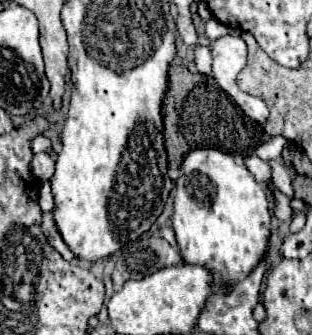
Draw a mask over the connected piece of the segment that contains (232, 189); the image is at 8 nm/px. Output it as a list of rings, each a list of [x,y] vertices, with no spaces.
[[[197,148],[193,152],[187,152],[181,170],[183,176],[179,176],[175,182],[175,200],[173,200],[175,210],[171,222],[185,262],[217,270],[225,284],[243,280],[263,258],[271,234],[271,212],[265,186],[253,178],[253,174],[247,170],[245,164],[235,162],[231,154],[215,148]]]

